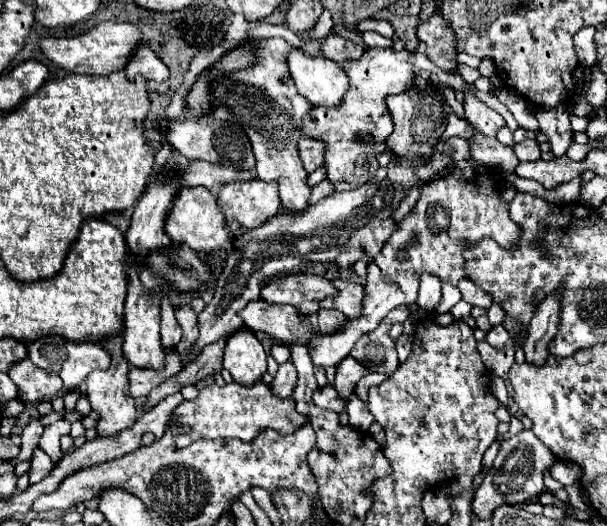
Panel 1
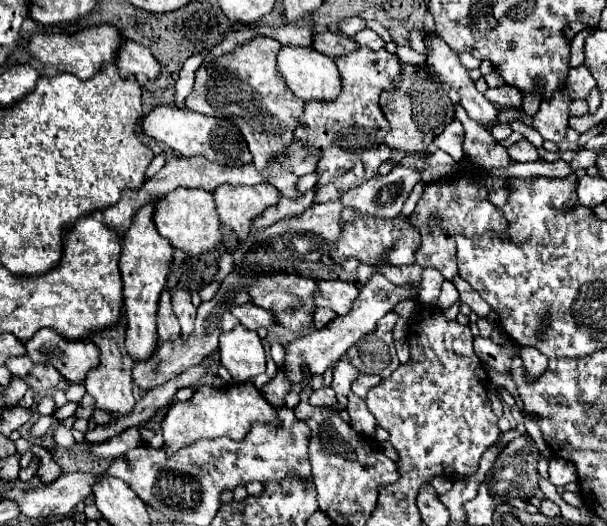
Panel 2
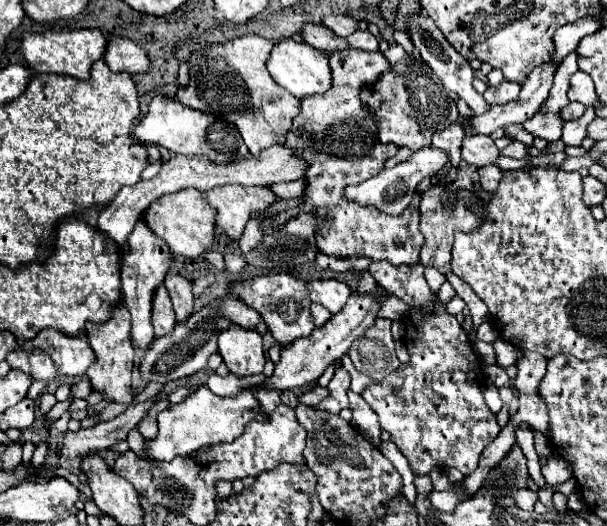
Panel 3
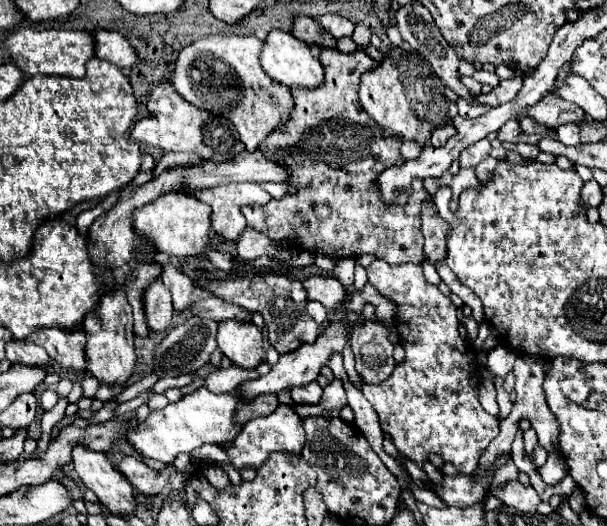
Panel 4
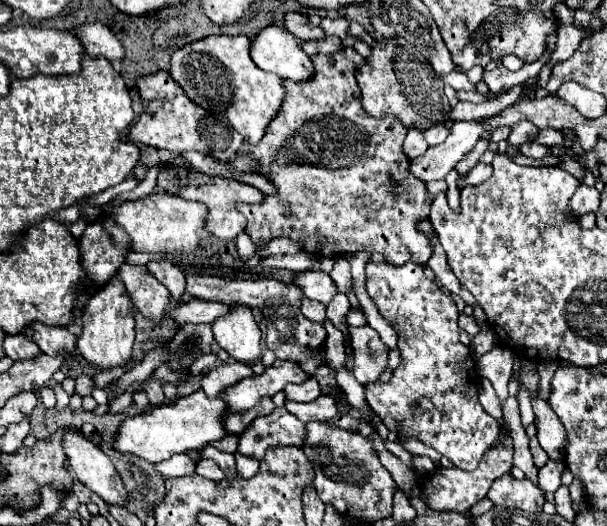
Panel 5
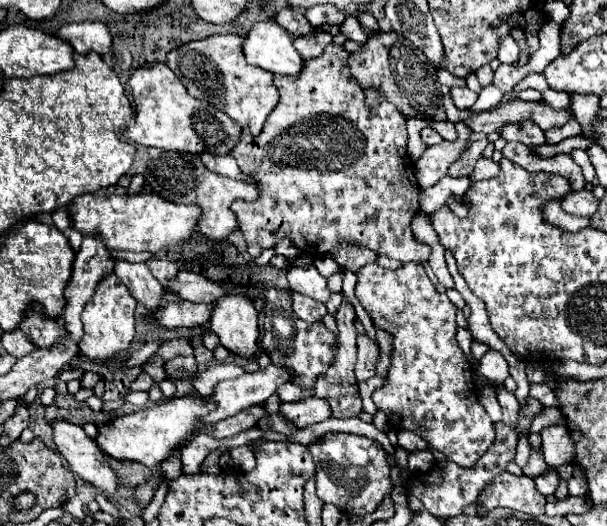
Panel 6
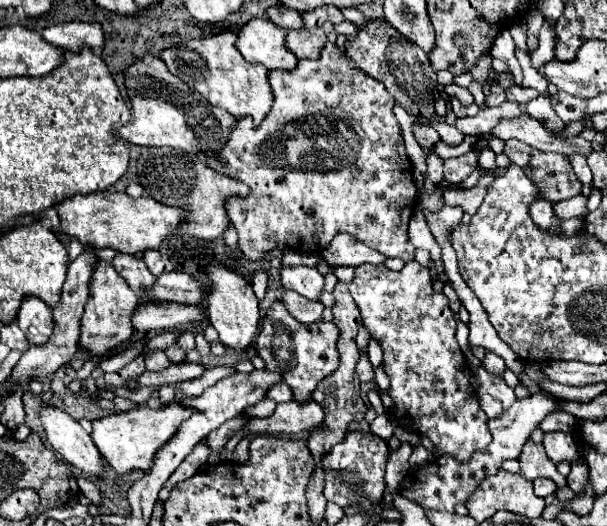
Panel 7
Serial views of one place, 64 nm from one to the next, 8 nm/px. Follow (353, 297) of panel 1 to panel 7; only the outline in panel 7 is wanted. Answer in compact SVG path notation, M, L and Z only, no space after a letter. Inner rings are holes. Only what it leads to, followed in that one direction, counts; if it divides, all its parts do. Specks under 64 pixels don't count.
M310 266L298 268L282 268L282 286L286 290L294 290L308 300L318 300L324 292L324 276Z

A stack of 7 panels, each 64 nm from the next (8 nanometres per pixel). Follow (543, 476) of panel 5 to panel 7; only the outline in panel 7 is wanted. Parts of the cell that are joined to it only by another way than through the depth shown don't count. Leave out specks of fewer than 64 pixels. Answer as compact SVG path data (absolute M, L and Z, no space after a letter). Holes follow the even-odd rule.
M536 478L534 480L534 492L540 498L548 498L550 494L556 492L556 484L550 478Z

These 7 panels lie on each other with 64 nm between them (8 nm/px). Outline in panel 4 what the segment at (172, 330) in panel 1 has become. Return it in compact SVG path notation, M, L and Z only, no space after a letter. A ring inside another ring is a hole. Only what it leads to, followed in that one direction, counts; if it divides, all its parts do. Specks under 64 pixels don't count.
M156 280L152 288L146 290L144 306L146 306L146 316L148 316L148 326L158 332L168 330L174 316L174 308L172 308L170 292L160 280Z

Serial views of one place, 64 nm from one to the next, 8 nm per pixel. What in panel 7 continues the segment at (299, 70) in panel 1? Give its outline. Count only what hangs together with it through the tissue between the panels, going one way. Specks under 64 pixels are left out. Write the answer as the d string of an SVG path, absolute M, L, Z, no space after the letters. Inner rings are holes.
M254 18L240 28L236 48L252 64L264 64L268 70L290 70L296 68L298 58L284 48L284 36L286 32L268 18Z

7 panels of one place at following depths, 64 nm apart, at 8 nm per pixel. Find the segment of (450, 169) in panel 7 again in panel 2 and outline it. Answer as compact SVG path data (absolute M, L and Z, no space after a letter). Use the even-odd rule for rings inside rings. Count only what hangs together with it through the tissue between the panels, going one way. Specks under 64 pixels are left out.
M454 104L454 108L456 108L456 118L462 122L466 130L464 156L470 162L474 162L478 168L508 168L512 164L508 148L496 142L486 128L468 118L466 110L460 104Z

